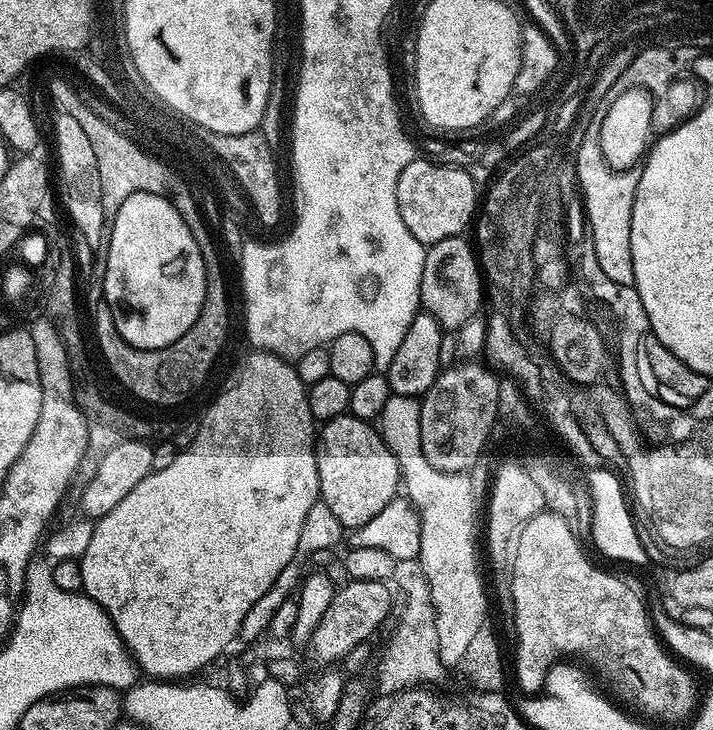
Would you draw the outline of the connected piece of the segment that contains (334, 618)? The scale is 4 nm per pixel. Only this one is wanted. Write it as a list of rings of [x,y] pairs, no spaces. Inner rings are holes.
[[[351,579],[345,589],[338,589],[334,592],[330,607],[326,609],[326,614],[322,616],[318,630],[315,631],[311,642],[311,651],[318,658],[348,658],[352,651],[359,646],[363,640],[368,640],[380,628],[380,623],[388,616],[388,611],[393,611],[393,589],[388,589],[389,585],[382,580],[354,580]]]

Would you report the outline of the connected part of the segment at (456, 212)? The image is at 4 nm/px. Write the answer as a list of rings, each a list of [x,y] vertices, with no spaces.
[[[443,162],[436,164],[412,164],[406,166],[398,178],[396,197],[398,214],[406,222],[406,230],[426,246],[442,242],[442,238],[461,235],[464,227],[473,223],[477,211],[472,209],[472,196],[478,185],[471,180],[464,166],[447,168]]]

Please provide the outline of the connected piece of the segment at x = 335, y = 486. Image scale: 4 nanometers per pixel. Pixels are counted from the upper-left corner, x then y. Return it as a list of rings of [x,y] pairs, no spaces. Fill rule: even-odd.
[[[351,414],[327,421],[319,429],[315,450],[320,500],[330,506],[346,530],[366,526],[370,518],[375,518],[391,500],[397,499],[402,488],[400,467],[369,421]]]

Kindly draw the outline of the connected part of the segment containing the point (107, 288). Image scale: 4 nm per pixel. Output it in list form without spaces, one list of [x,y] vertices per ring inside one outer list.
[[[130,194],[110,220],[110,240],[106,258],[103,301],[110,306],[118,334],[131,347],[154,351],[170,346],[194,326],[206,298],[206,266],[190,234],[190,226],[182,222],[182,214],[166,198],[158,194]]]

